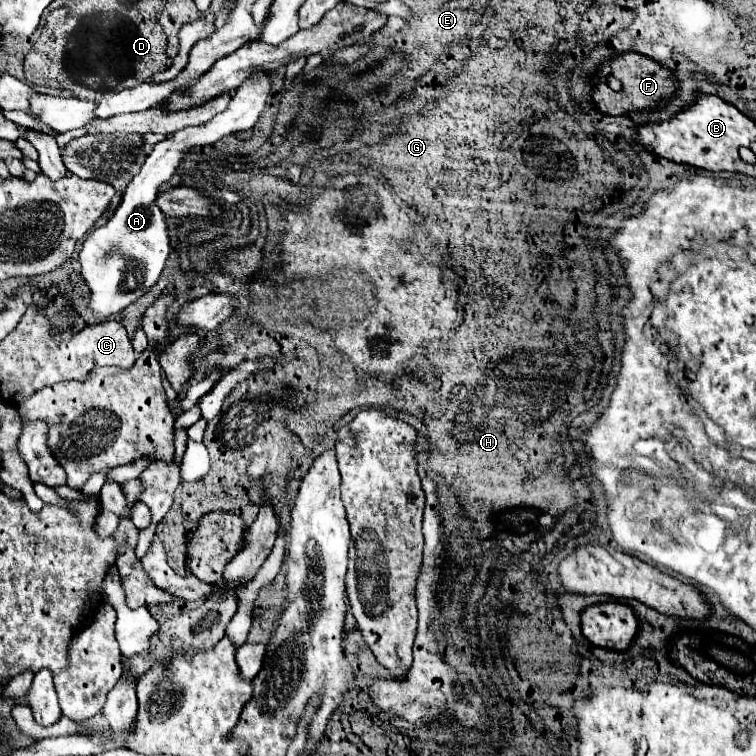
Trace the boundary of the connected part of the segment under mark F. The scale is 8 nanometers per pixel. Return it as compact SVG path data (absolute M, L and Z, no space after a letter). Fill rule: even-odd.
M626 52L610 62L604 62L604 66L598 72L598 80L594 82L594 104L602 114L628 114L628 112L642 112L642 110L656 110L662 108L674 94L678 92L678 82L670 68L658 64L652 58L646 58L636 52ZM616 78L622 82L622 90L612 90L610 80Z

